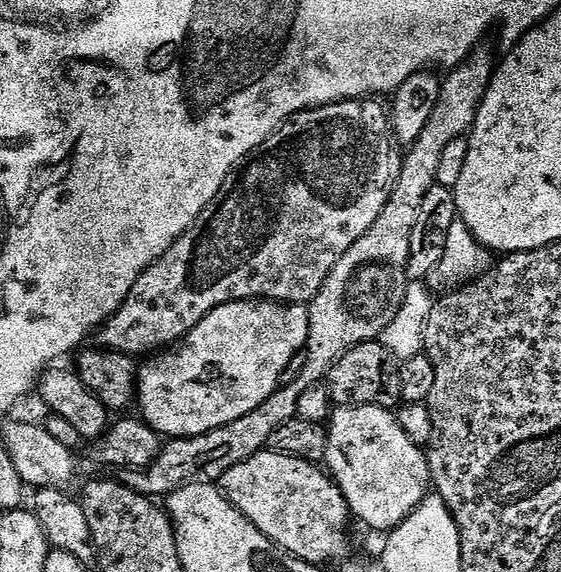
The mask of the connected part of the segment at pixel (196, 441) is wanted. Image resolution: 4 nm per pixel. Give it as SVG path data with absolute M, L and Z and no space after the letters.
M482 51L471 52L457 68L445 73L440 86L440 98L436 98L436 106L433 107L420 138L416 138L413 146L403 155L398 180L390 189L384 210L380 210L380 218L372 222L368 234L356 241L339 258L336 266L332 266L332 270L326 273L320 290L308 305L310 325L304 349L306 361L295 374L294 380L287 379L269 398L260 402L256 410L244 414L244 418L236 418L236 422L208 430L208 434L167 439L162 445L162 451L146 468L123 471L121 483L141 496L165 498L185 484L221 481L225 472L232 470L232 466L263 451L268 438L272 438L272 434L276 434L284 422L298 419L296 406L300 403L304 390L308 390L308 386L323 383L331 366L343 354L357 344L381 337L382 331L388 322L392 322L404 300L412 226L416 226L416 214L420 202L424 202L424 194L428 194L430 187L438 182L436 169L440 166L440 154L444 154L445 148L454 139L469 133L490 79L494 76L496 56L494 60L492 53Z

